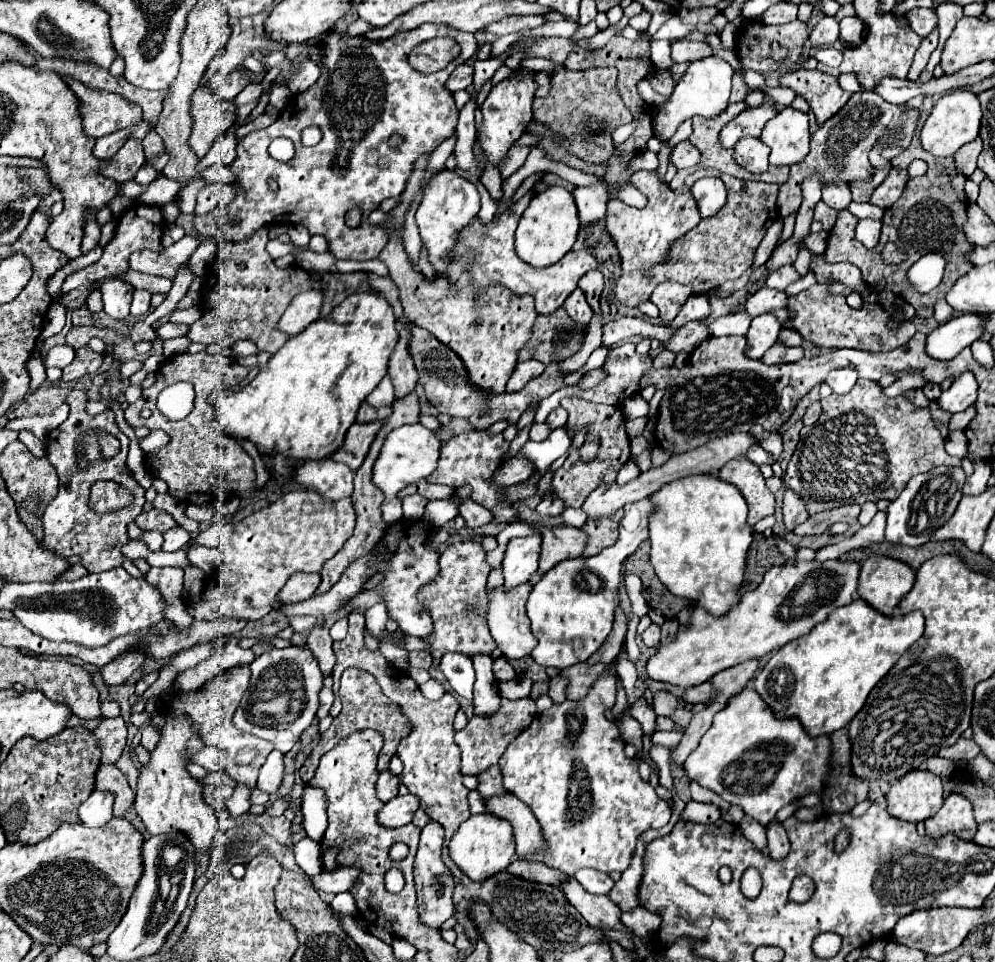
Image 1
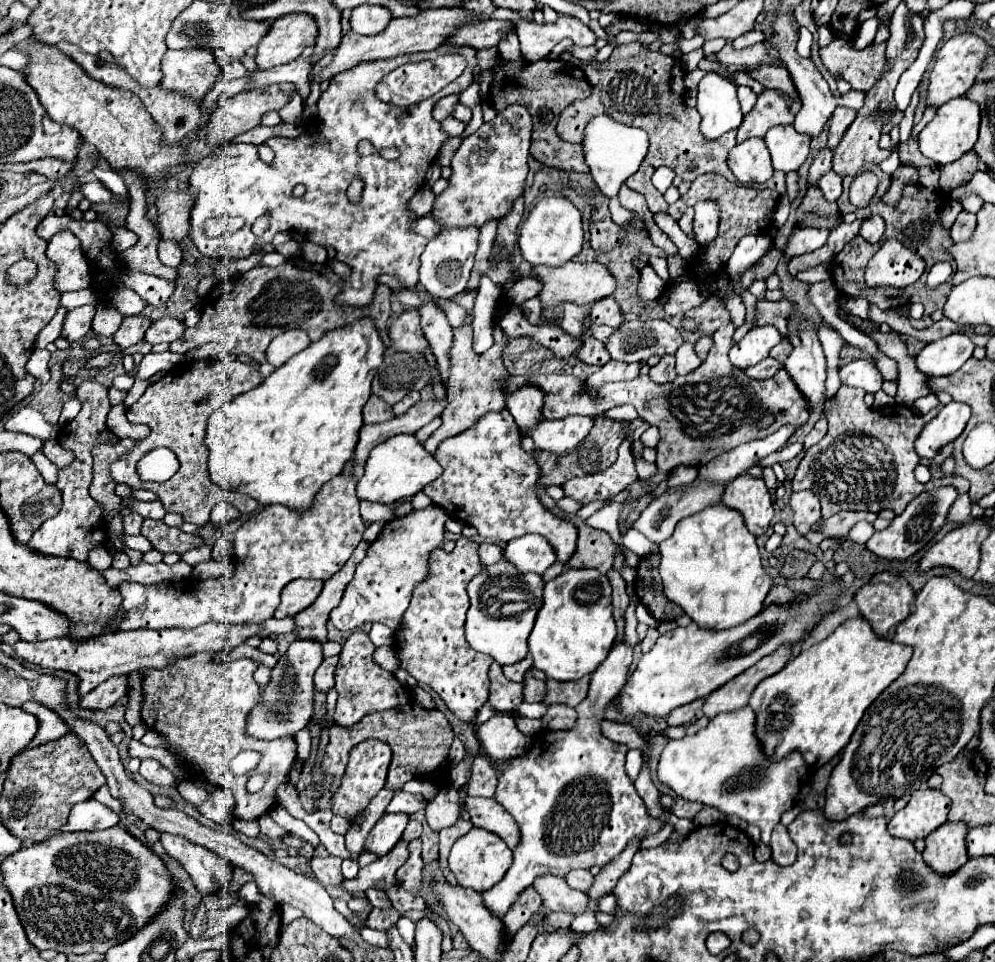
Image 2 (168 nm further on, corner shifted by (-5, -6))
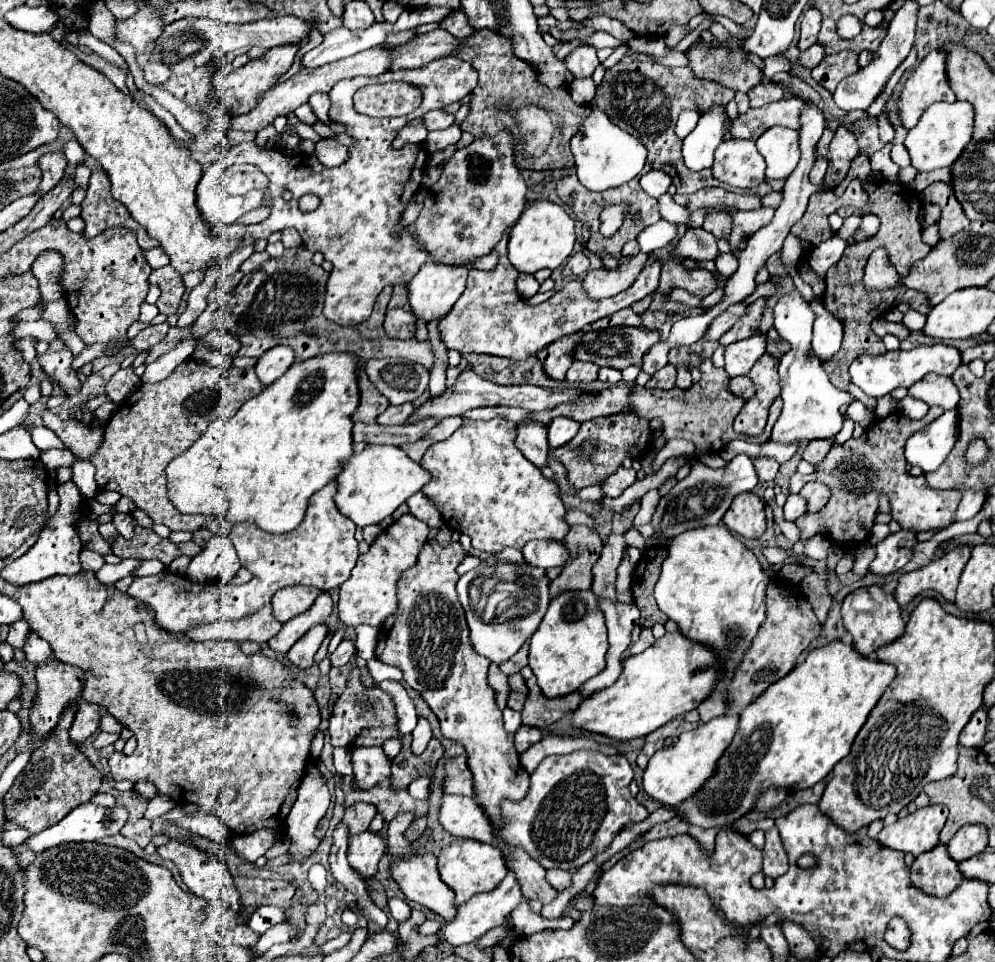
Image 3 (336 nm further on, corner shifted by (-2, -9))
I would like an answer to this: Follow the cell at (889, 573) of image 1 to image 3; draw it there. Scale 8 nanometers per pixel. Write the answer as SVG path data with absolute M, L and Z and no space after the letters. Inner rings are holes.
M880 586L858 588L852 594L848 594L842 604L842 620L844 620L844 628L852 634L854 650L862 656L870 656L878 648L892 644L896 638L904 634L902 608L898 606L896 598L892 594L886 594Z

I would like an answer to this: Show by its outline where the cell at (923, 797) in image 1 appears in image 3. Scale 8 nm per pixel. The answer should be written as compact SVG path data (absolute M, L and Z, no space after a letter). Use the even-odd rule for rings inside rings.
M944 806L920 808L914 814L884 826L878 834L878 842L902 854L924 854L938 846L938 834L944 828L946 816L948 810Z

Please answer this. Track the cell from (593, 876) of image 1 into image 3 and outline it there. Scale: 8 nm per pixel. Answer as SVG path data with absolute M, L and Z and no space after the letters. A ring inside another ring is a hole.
M552 868L552 870L546 870L546 880L550 886L554 886L554 890L562 890L566 886L570 886L570 880L572 874L566 872L566 870L560 870L560 868Z

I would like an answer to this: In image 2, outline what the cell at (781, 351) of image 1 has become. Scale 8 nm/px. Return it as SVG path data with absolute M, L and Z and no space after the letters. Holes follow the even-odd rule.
M767 357L767 359L763 359L763 363L757 363L757 365L753 365L753 367L747 367L745 373L747 373L749 377L753 377L753 379L769 379L769 377L773 377L779 369L783 369L783 365L781 365L777 359Z

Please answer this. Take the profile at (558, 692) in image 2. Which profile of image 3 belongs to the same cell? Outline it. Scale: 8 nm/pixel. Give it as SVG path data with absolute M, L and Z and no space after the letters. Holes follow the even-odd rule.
M536 678L526 680L528 686L528 698L522 708L522 724L524 726L536 726L536 728L548 728L550 724L558 722L562 716L574 712L580 704L580 694L572 692L562 698L546 698L540 688L536 686Z

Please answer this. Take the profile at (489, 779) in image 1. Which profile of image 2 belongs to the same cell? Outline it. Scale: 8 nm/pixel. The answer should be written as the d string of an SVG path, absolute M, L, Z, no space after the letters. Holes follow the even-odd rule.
M477 755L467 787L469 787L467 793L471 797L493 797L495 787L497 787L495 763L491 759L487 759L485 755Z

